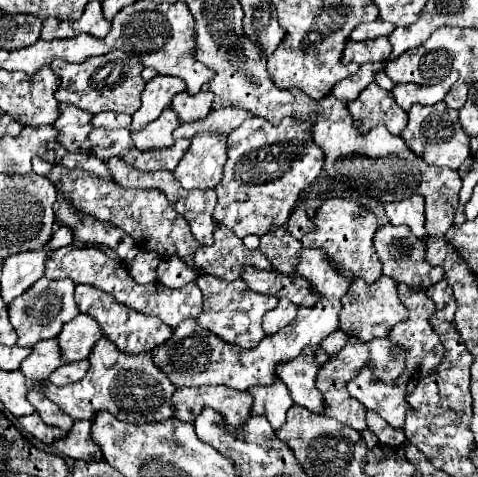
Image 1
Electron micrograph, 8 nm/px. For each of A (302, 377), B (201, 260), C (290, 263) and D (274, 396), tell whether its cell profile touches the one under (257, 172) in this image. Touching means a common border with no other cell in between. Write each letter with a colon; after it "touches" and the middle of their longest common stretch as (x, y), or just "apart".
A: apart
B: touches (230, 229)
C: touches (271, 229)
D: apart

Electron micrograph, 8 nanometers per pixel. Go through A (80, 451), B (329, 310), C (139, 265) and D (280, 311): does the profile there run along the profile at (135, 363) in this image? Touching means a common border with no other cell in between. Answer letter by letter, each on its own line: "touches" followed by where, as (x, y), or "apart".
A: touches (82, 419)
B: touches (161, 371)
C: apart
D: apart

